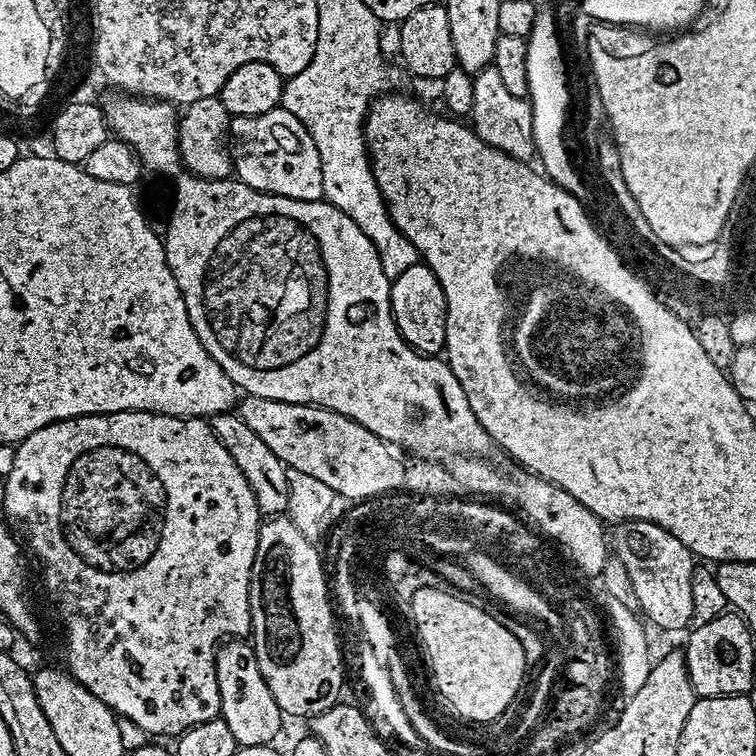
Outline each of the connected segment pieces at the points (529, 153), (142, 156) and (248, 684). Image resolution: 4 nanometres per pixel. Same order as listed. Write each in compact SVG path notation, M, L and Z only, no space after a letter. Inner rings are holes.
M488 65L473 77L474 102L470 115L473 131L487 145L510 154L515 160L531 163L536 153L533 136L532 106L525 97L510 93L502 83L502 78L496 67Z
M112 94L102 100L104 117L108 120L108 127L119 139L125 140L127 144L136 150L136 156L141 165L152 172L161 172L164 176L172 176L176 171L181 171L180 151L176 149L176 126L178 123L178 112L173 105L163 100L150 100L137 98L131 94Z
M236 638L216 650L216 677L220 695L220 716L230 726L237 745L258 746L272 744L280 732L282 713L270 686L262 678L262 670L256 661L256 652L251 643Z

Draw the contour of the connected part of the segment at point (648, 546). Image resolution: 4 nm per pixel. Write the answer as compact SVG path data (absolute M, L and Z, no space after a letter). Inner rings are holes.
M625 520L613 528L616 529L610 532L610 548L630 574L643 619L664 632L687 629L693 623L690 606L690 578L694 567L692 551L678 542L674 534L649 520Z

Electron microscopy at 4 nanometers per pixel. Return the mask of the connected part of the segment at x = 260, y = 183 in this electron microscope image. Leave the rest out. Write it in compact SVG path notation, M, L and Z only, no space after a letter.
M278 107L257 116L234 116L230 120L230 147L235 179L259 192L295 200L318 200L324 195L322 162L314 138L294 118Z

